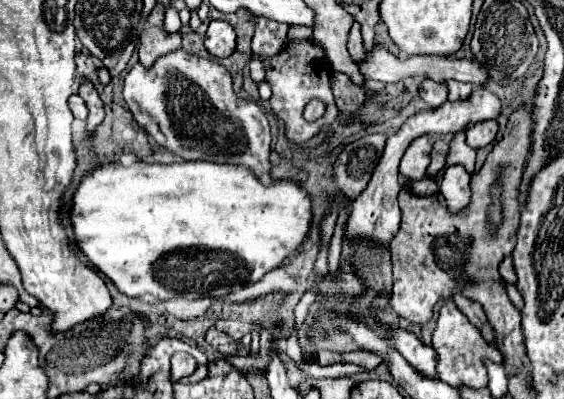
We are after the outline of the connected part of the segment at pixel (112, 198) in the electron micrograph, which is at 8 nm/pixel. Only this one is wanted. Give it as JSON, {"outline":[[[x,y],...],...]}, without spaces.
{"outline":[[[110,162],[110,164],[102,164],[102,166],[96,166],[90,174],[82,176],[82,182],[78,184],[74,196],[72,196],[72,206],[70,206],[70,220],[72,220],[72,230],[74,230],[74,244],[76,248],[84,254],[84,258],[96,268],[100,270],[106,278],[112,280],[112,284],[126,296],[130,298],[148,298],[148,296],[154,296],[154,300],[168,300],[168,298],[174,298],[174,296],[188,296],[188,298],[220,298],[220,296],[226,296],[238,288],[244,288],[246,284],[254,284],[258,282],[266,272],[270,272],[272,268],[280,266],[280,262],[290,256],[300,244],[302,240],[306,238],[308,234],[308,224],[310,224],[310,218],[312,218],[312,212],[310,212],[310,196],[296,184],[296,182],[272,182],[270,186],[264,186],[248,168],[238,168],[238,166],[228,166],[228,164],[214,164],[214,162],[180,162],[180,164],[148,164],[148,162],[134,162],[130,166],[122,166],[118,162]]]}

